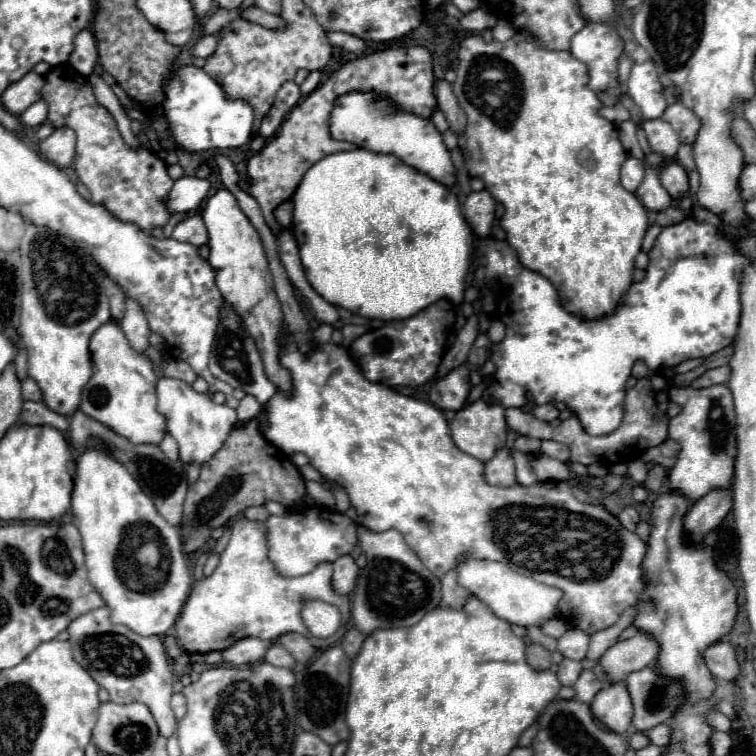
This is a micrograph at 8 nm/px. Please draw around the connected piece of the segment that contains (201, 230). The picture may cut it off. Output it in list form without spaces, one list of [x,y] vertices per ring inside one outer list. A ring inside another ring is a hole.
[[[193,214],[193,216],[185,218],[183,222],[179,222],[171,236],[179,242],[189,242],[189,244],[195,244],[195,246],[203,246],[209,240],[205,222],[199,214]]]

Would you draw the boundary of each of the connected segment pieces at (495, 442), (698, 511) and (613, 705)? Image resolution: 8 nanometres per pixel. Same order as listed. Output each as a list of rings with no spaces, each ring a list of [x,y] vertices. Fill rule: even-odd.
[[[477,400],[473,402],[471,406],[459,410],[455,414],[455,418],[449,422],[451,426],[451,436],[453,436],[453,442],[469,456],[481,460],[481,462],[487,462],[495,456],[495,452],[499,448],[505,446],[505,440],[507,440],[507,422],[505,422],[505,410],[501,406],[489,406],[487,402],[483,400]]]
[[[731,488],[727,490],[711,490],[703,498],[699,498],[685,516],[685,534],[693,542],[701,542],[703,536],[717,528],[727,512],[731,510]]]
[[[623,682],[605,684],[603,690],[599,690],[597,696],[593,698],[591,712],[611,732],[615,732],[615,734],[629,732],[633,706],[631,706],[631,698],[629,698],[627,686]]]

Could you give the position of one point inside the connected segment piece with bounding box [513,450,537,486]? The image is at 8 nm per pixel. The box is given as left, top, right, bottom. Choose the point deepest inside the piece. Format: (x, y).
(525, 475)

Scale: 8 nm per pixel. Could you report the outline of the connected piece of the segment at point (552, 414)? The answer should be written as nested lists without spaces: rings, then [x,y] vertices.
[[[543,404],[543,406],[533,408],[533,416],[543,422],[555,422],[559,418],[559,410],[553,404]]]

